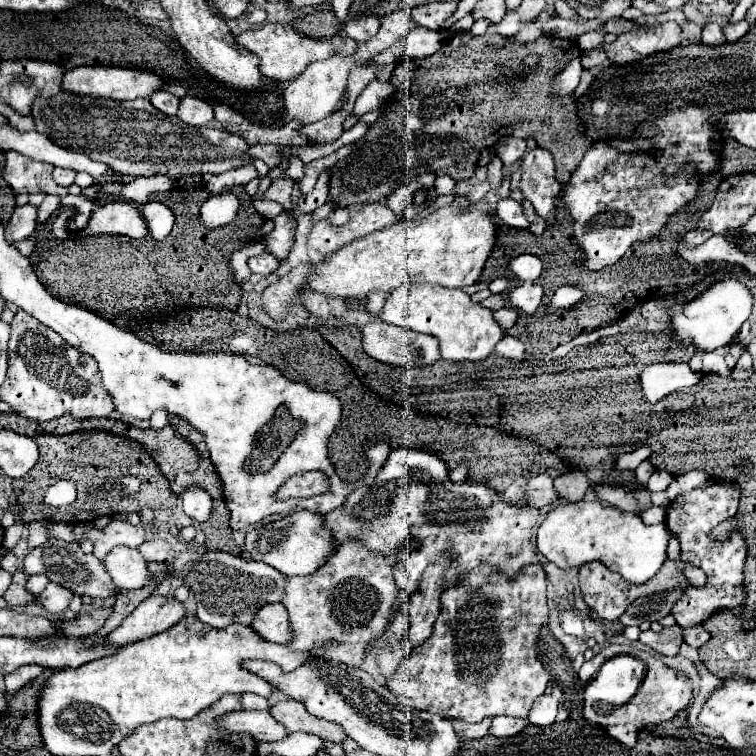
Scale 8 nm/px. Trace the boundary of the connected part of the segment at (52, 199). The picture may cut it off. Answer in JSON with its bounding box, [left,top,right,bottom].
[38,195,60,225]

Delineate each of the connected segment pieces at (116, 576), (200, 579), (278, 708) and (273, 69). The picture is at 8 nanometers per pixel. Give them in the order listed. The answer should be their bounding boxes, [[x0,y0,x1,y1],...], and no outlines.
[[104,547,148,589],[170,551,286,629],[270,699,346,743],[236,23,334,83]]

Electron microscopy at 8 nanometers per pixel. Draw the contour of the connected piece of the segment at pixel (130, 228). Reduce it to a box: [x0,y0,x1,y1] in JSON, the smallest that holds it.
[82,201,148,239]

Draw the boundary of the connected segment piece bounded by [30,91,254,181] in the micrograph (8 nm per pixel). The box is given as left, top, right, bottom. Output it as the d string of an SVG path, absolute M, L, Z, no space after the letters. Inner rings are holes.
M60 91L50 99L34 99L30 105L30 115L34 119L36 131L54 141L64 149L72 149L78 153L86 153L92 159L98 159L110 165L114 171L128 173L128 175L166 175L174 181L186 175L206 175L214 173L220 175L224 171L242 167L246 163L254 163L254 157L248 153L250 143L234 133L216 127L190 127L178 117L164 115L148 99L134 99L134 101L114 101L104 97L90 97L90 95L76 95L72 91Z

